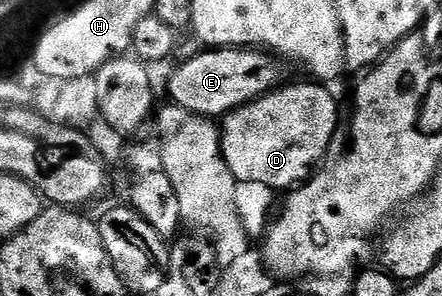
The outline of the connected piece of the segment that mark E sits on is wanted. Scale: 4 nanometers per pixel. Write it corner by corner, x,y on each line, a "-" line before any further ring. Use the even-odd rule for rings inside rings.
204,48
201,54
196,54
193,58
188,58
172,74
172,79
168,82
168,94
175,105
186,108
195,114
201,114
204,118
213,120
219,119
231,110
237,110
239,106
245,106
247,102
252,102
256,98
261,98
264,94
269,94
273,88
281,85
285,67
281,59
267,50
257,50
255,48

